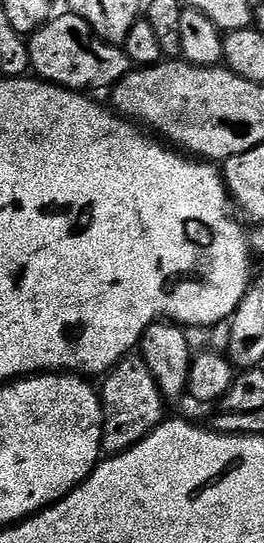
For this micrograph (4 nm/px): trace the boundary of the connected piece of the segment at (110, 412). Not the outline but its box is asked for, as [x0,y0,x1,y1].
[101,354,165,454]

